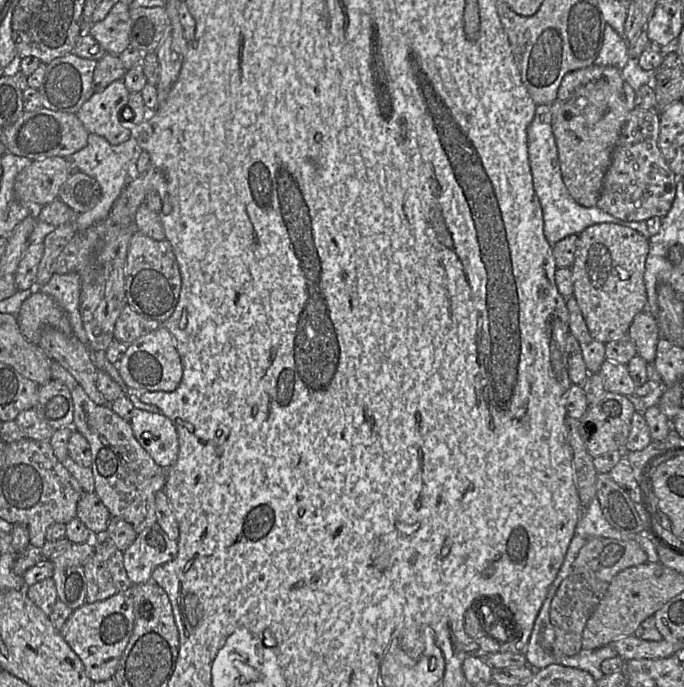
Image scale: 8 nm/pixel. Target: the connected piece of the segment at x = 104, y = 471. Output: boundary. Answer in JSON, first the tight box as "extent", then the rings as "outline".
{"extent":[50,362,166,534],"outline":[[[50,362],[51,377],[65,384],[74,404],[73,429],[82,434],[88,441],[92,454],[91,470],[94,477],[94,493],[109,510],[111,517],[120,518],[133,526],[139,534],[156,522],[155,496],[164,488],[166,470],[157,465],[134,436],[129,421],[122,419],[110,406],[101,406],[93,402],[76,379],[58,362]]]}

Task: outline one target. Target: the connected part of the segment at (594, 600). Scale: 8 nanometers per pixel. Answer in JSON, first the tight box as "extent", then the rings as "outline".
{"extent":[549,537,648,660],"outline":[[[591,537],[579,550],[568,575],[557,588],[551,601],[549,618],[555,631],[553,653],[557,660],[571,657],[582,650],[582,633],[595,608],[604,597],[612,579],[622,570],[646,563],[648,556],[634,540]]]}

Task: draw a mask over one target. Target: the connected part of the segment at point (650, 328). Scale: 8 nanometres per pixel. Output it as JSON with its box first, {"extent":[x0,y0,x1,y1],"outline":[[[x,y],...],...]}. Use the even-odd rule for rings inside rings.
{"extent":[627,312,660,363],"outline":[[[640,312],[634,317],[627,336],[634,342],[637,355],[643,358],[646,363],[653,363],[660,339],[656,318],[649,312]]]}

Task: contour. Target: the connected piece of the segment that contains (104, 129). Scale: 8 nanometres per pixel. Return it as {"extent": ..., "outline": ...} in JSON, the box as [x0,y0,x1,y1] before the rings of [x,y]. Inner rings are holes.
{"extent":[76,79,135,144],"outline":[[[122,79],[113,81],[103,91],[94,92],[76,115],[89,133],[104,137],[110,144],[121,144],[135,132],[126,116],[122,118],[129,96]]]}

